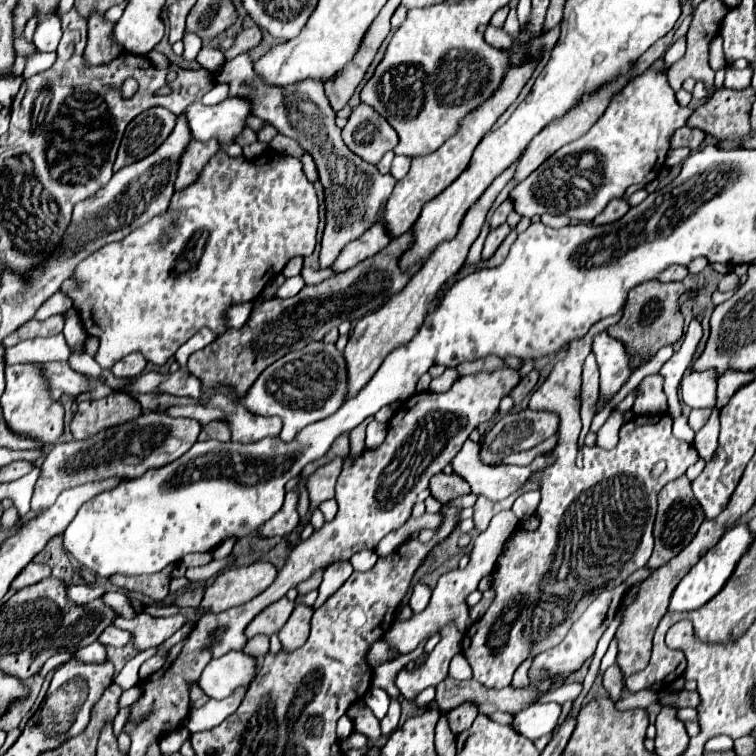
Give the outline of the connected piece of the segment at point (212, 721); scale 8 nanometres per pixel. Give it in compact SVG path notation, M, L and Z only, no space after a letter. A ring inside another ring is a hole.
M246 688L234 690L232 696L224 700L208 700L202 708L192 708L186 718L186 728L194 734L200 730L210 730L218 726L222 720L226 720L242 702L242 696L246 694Z

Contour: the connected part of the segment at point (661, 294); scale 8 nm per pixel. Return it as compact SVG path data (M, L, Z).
M648 280L638 284L628 292L628 300L624 306L624 316L618 324L608 328L608 334L624 344L624 348L630 352L630 368L642 366L646 360L650 360L662 346L676 344L682 338L682 314L678 298L686 294L686 286L682 282L668 282L662 284L658 280Z

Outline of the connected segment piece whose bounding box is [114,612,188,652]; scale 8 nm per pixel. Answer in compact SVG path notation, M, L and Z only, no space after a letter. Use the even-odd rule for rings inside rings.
M142 612L134 618L122 618L114 620L118 628L124 628L134 634L134 650L144 652L148 648L160 646L164 640L168 640L176 630L180 630L188 622L186 616L174 614L166 618L154 618L148 612Z

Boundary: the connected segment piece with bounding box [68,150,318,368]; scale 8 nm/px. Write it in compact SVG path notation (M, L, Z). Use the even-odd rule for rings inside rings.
M218 150L196 182L174 192L164 214L154 216L124 240L106 244L106 248L82 260L74 270L72 278L80 286L68 296L80 314L86 334L100 340L94 360L102 368L112 368L120 358L140 352L148 362L162 366L202 326L222 334L226 330L224 310L240 302L252 302L270 278L282 272L290 258L312 254L316 230L318 200L298 158L266 150L258 158L248 160L244 156L230 158Z

